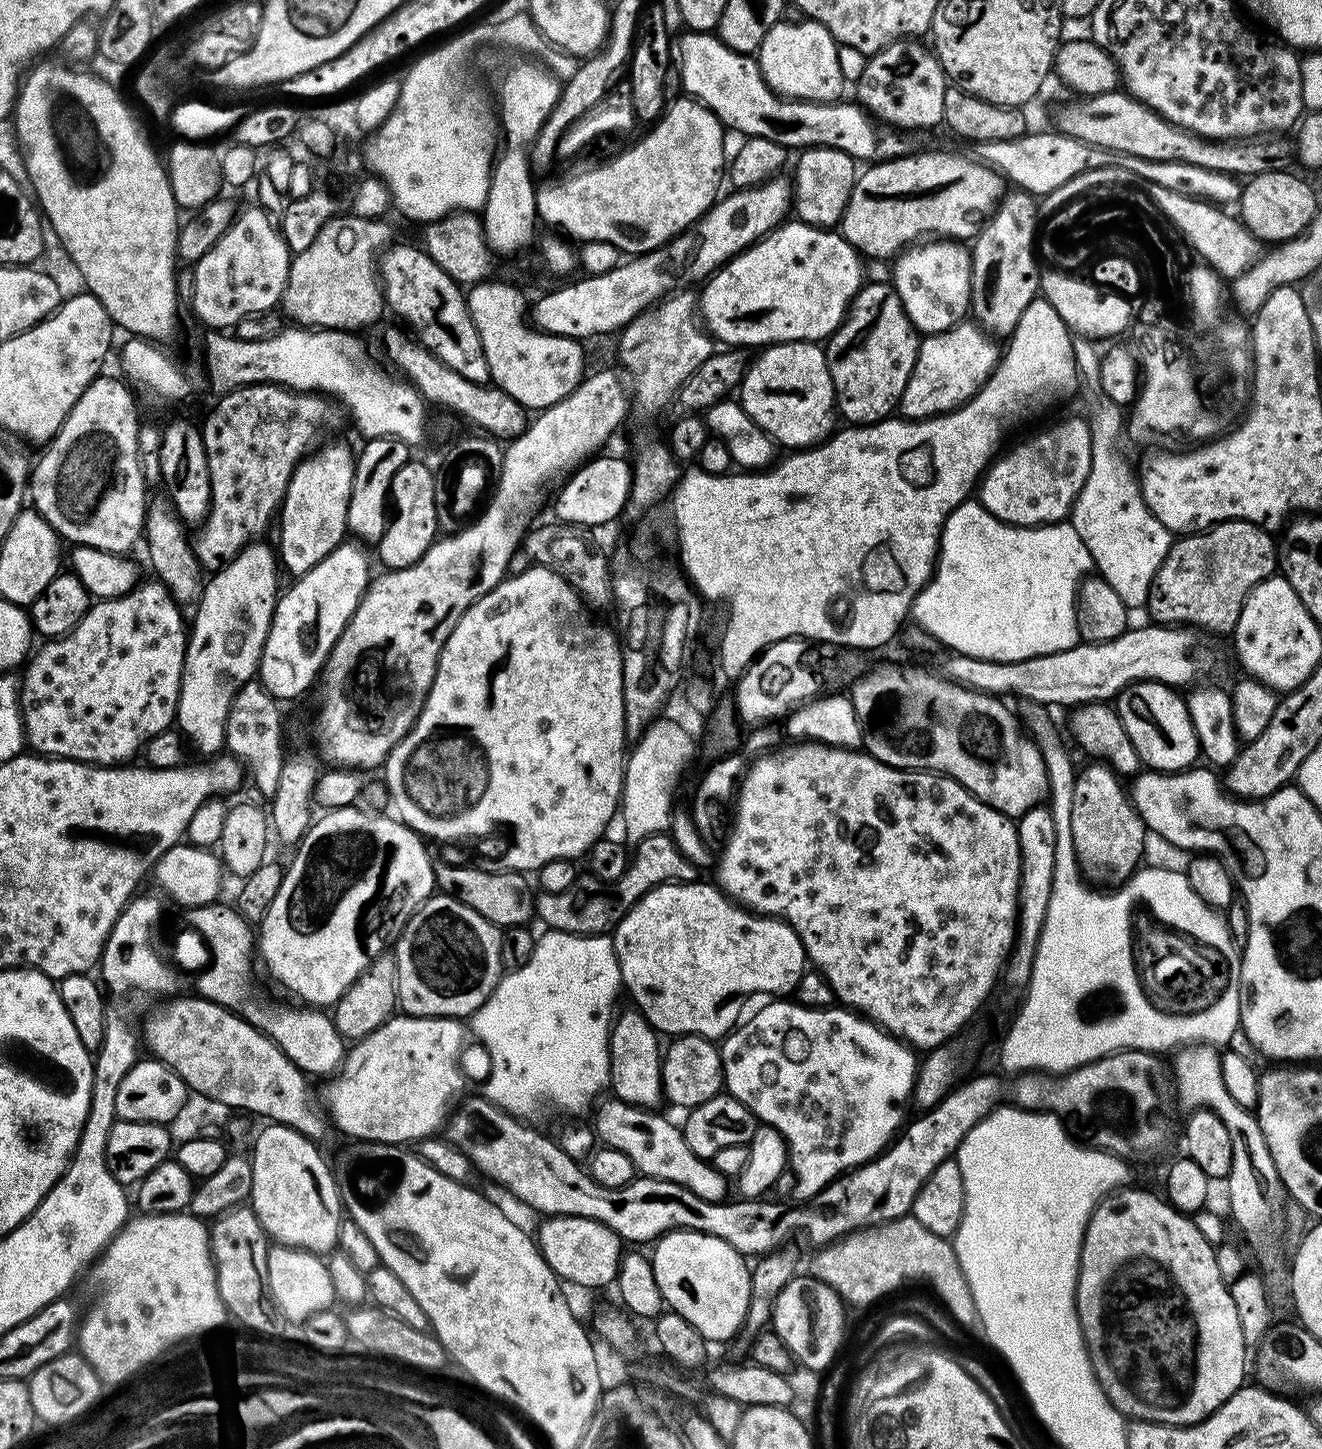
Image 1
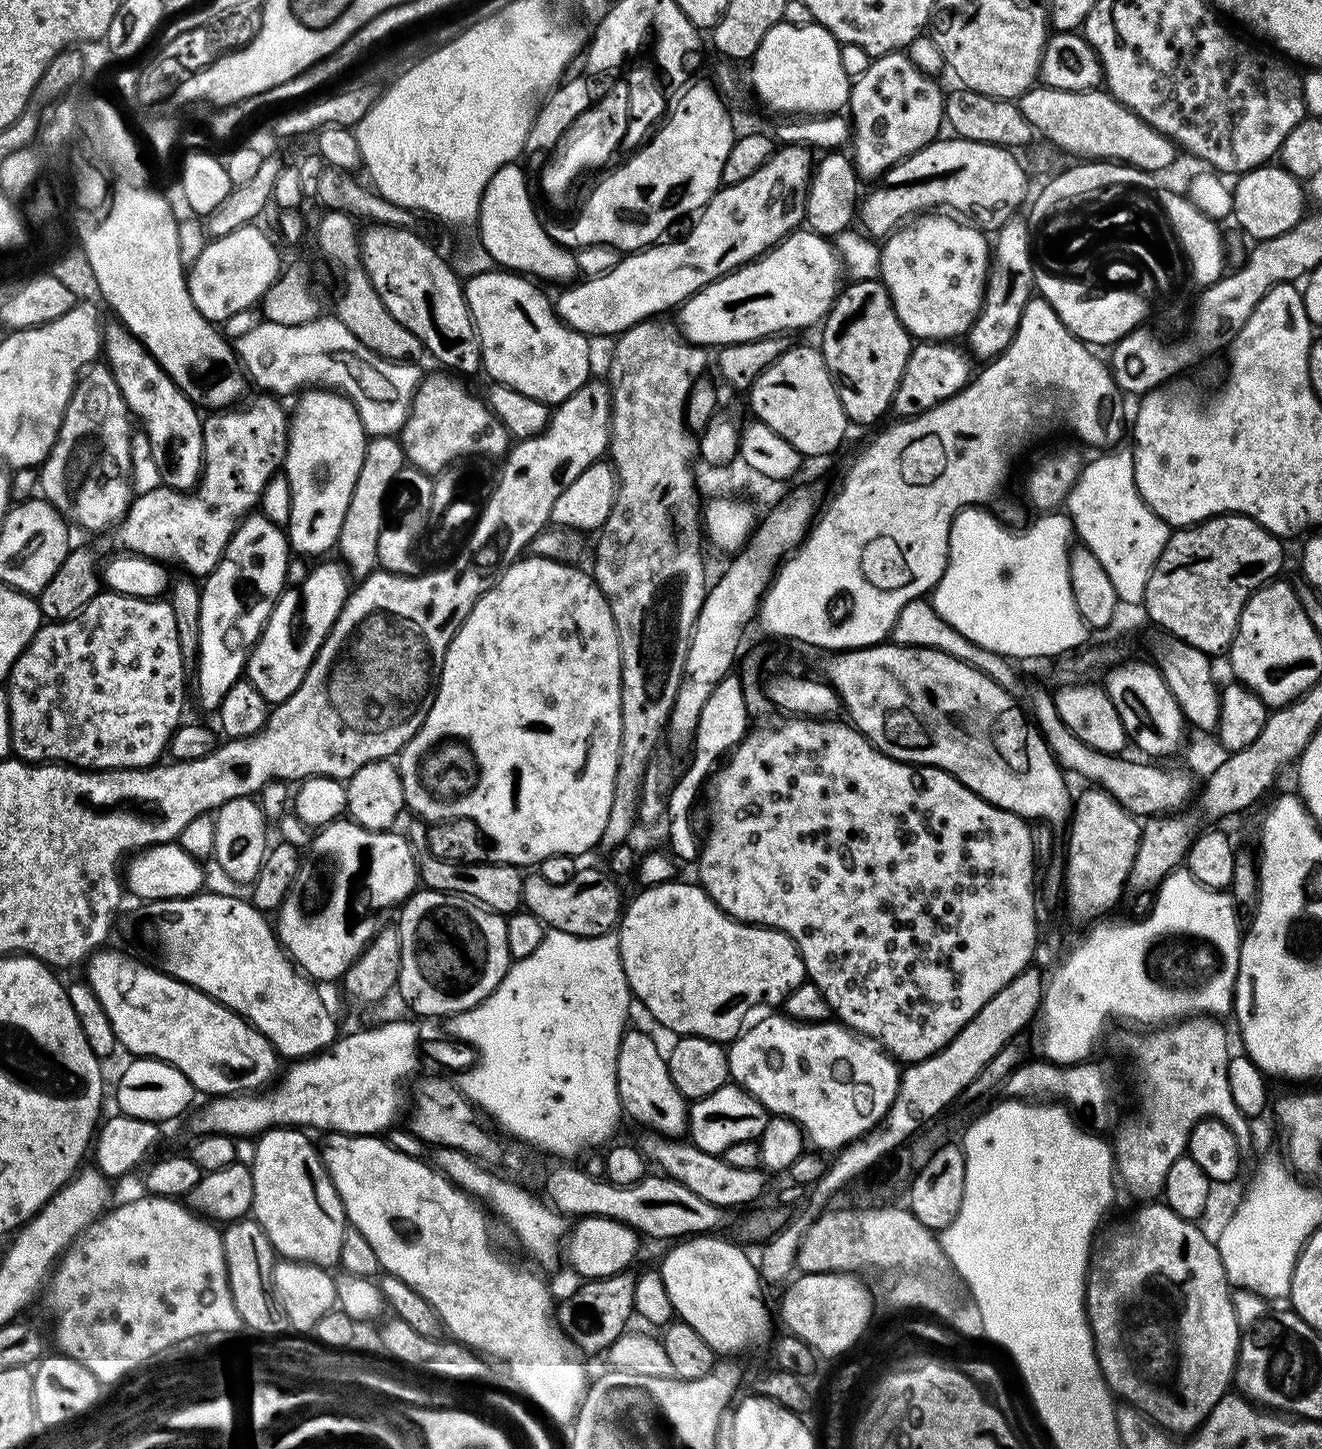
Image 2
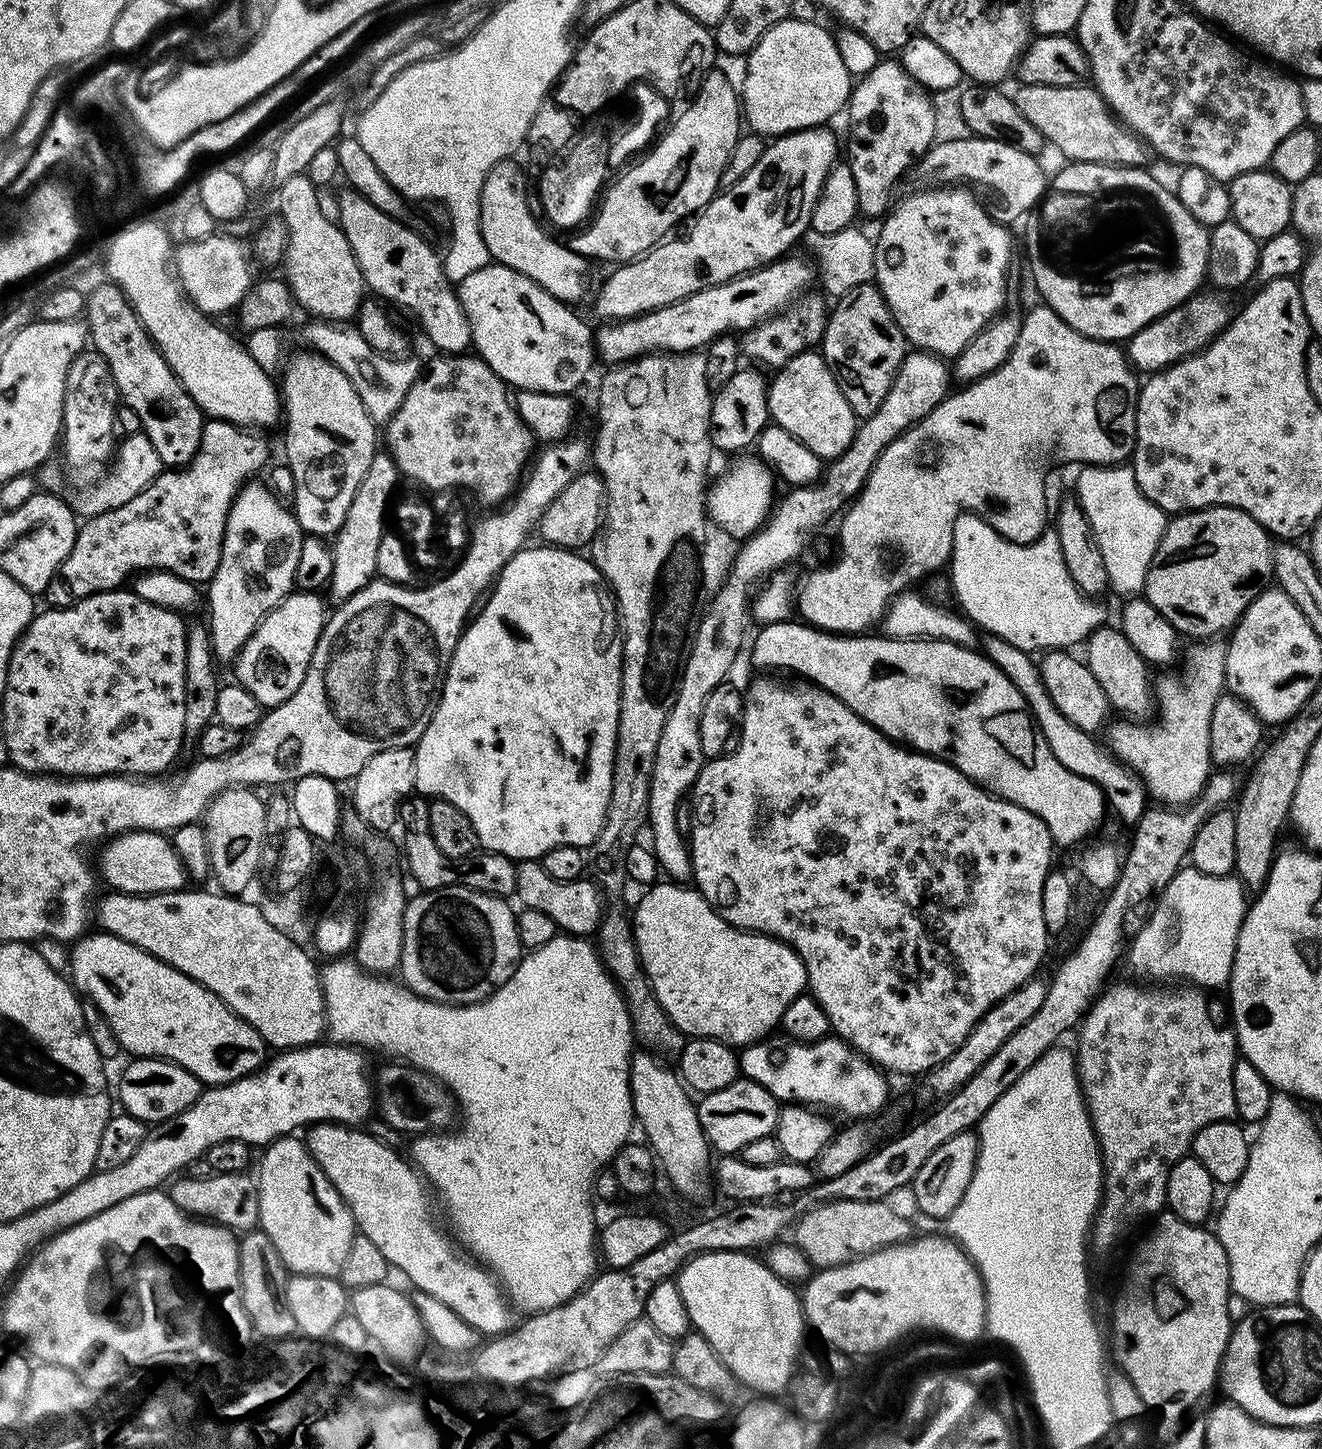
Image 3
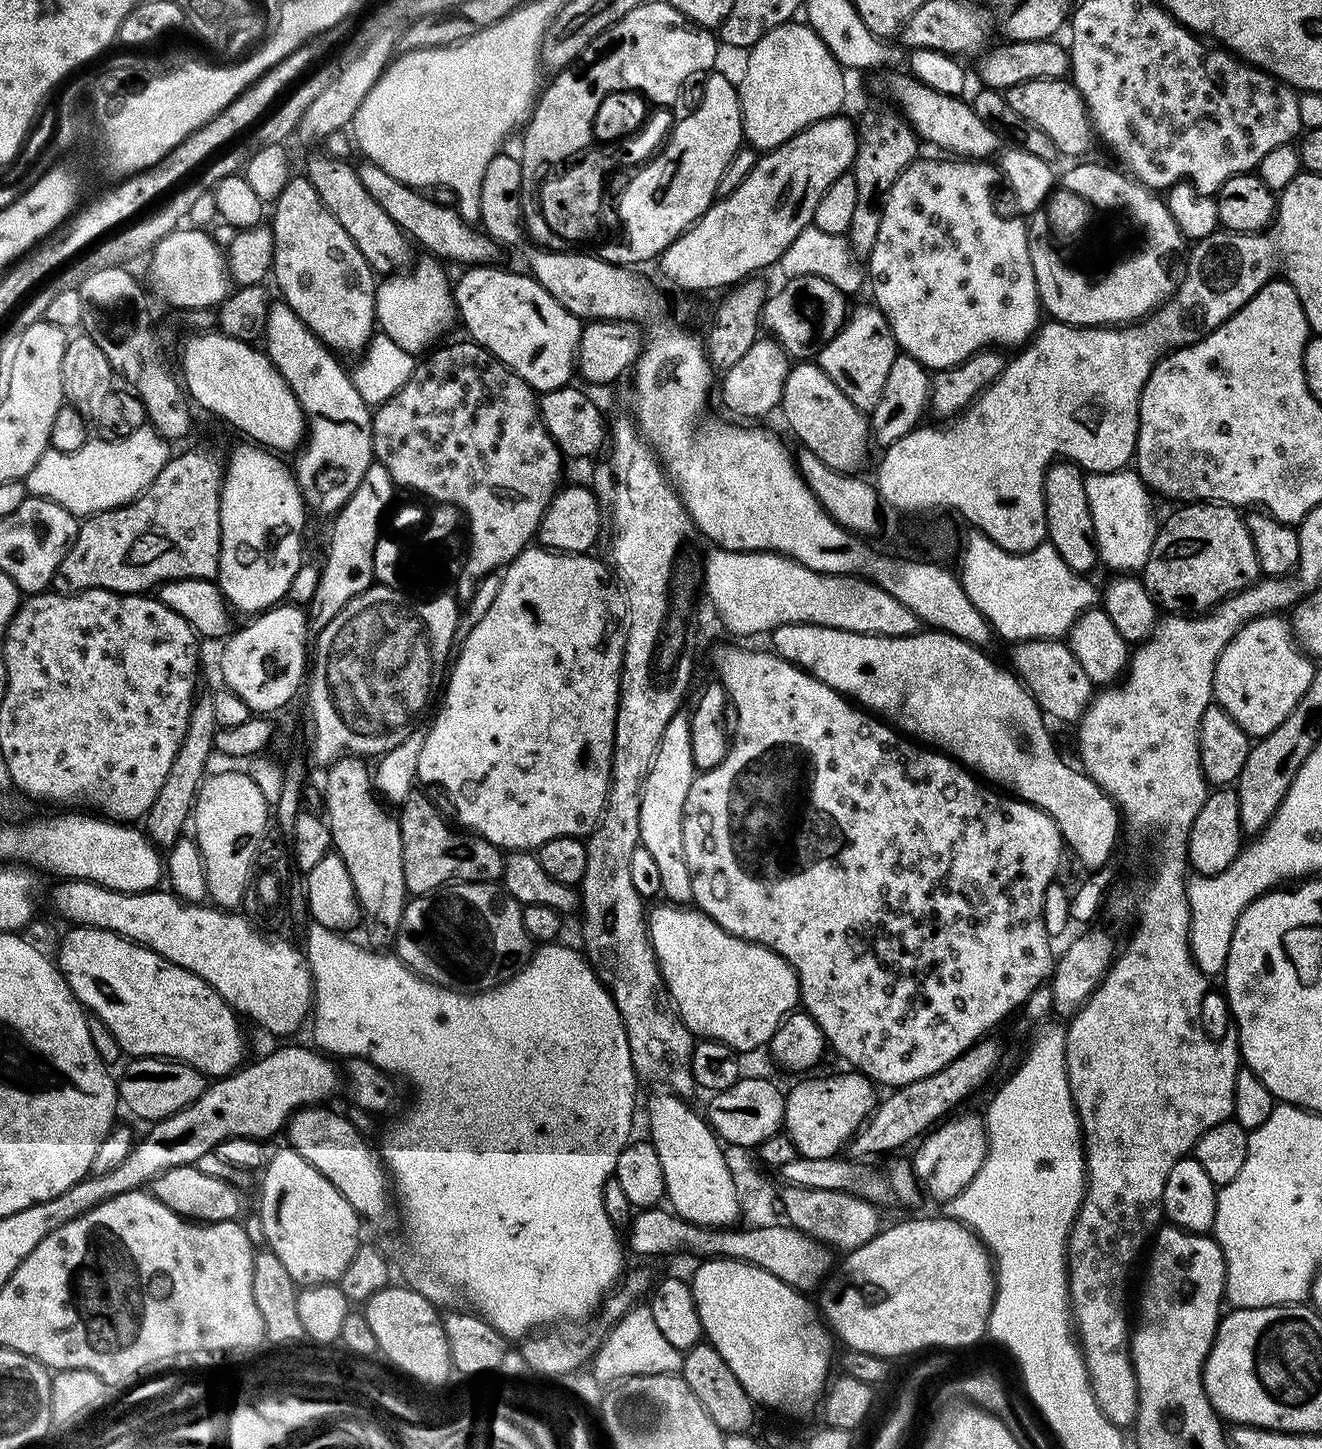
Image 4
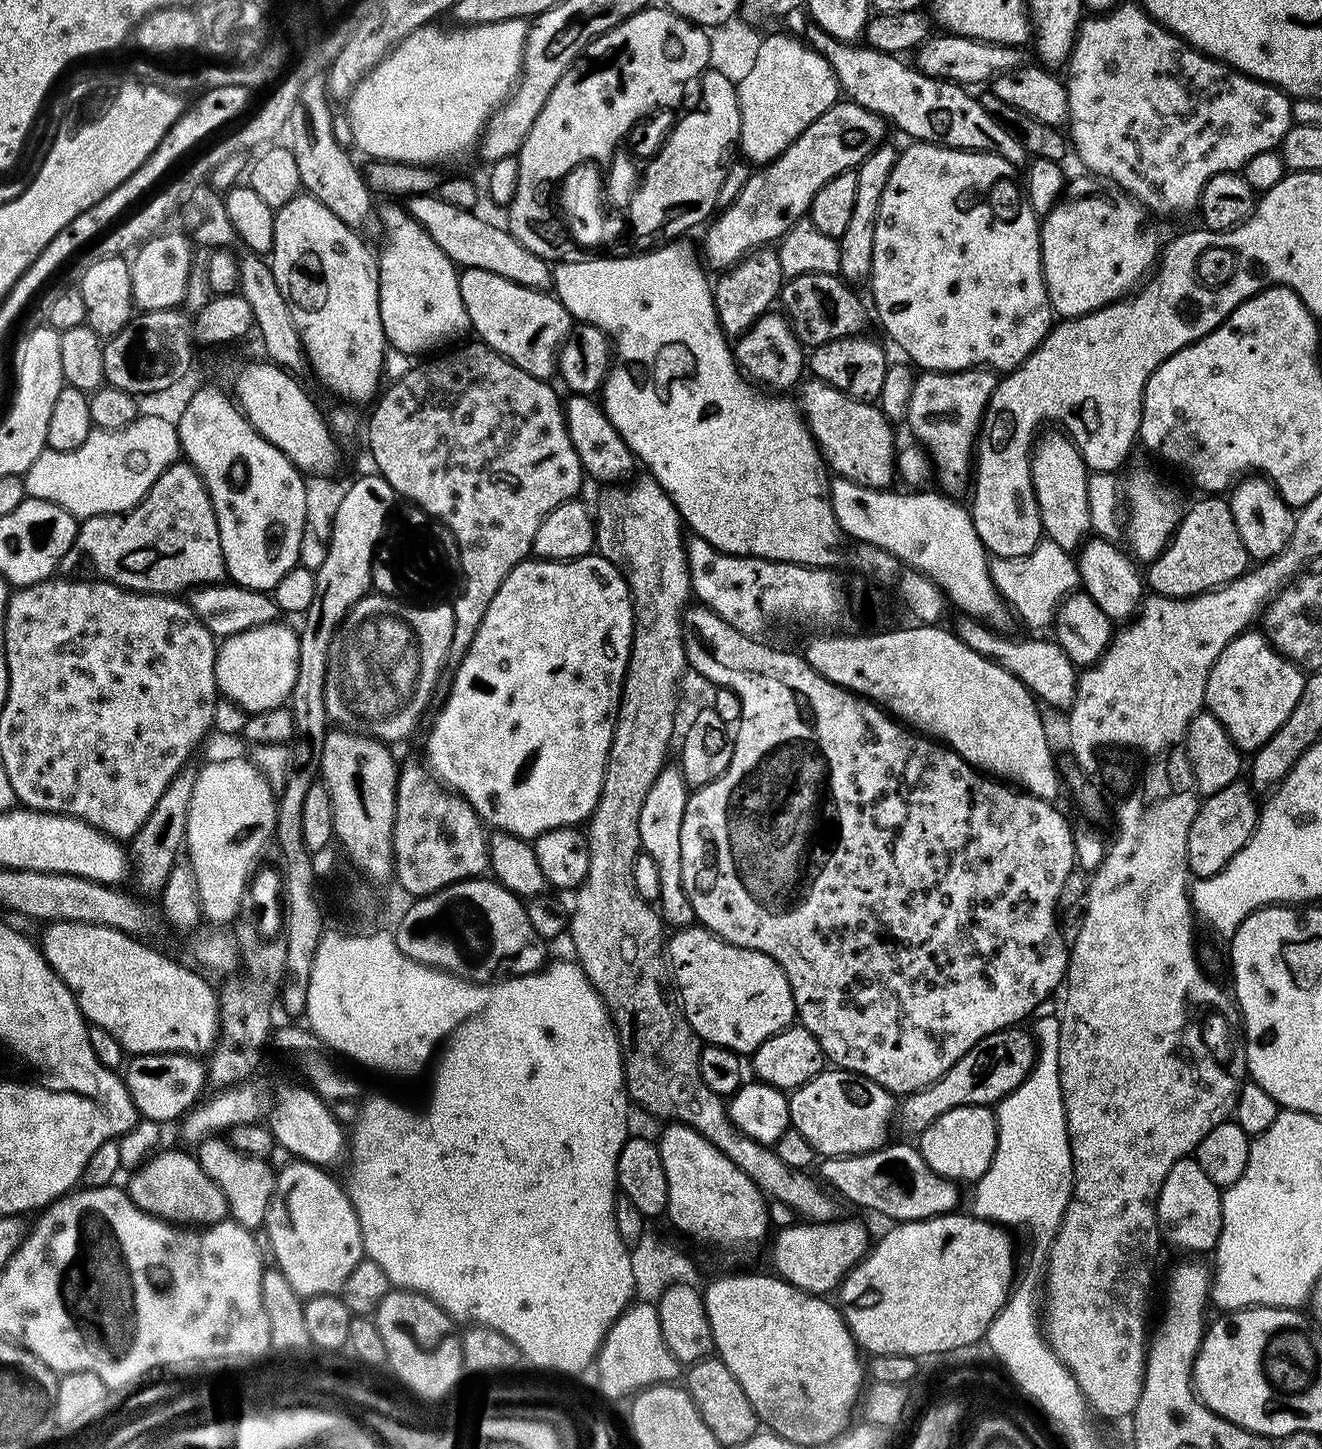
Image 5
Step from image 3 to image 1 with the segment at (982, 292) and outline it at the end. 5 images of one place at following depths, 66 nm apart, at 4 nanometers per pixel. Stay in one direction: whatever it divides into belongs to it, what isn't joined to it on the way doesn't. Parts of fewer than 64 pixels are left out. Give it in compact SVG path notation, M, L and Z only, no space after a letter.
M932 238L929 244L916 242L903 249L891 265L891 285L895 288L912 324L924 334L944 332L963 321L968 303L974 300L972 257L969 249L952 238Z

